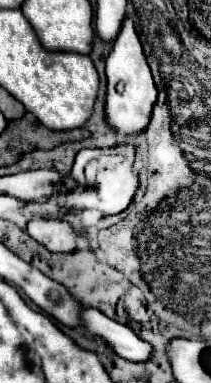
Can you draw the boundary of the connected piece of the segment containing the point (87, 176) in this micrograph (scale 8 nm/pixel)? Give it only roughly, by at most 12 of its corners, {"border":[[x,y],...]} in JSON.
{"border":[[134,148],[80,150],[50,196],[58,212],[122,212],[138,178]]}

